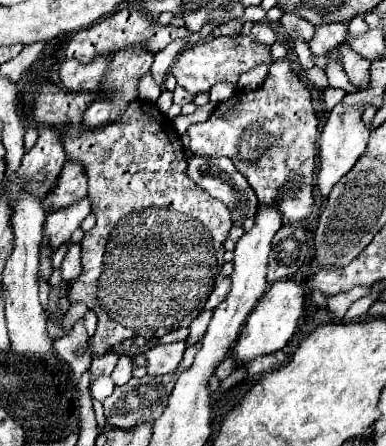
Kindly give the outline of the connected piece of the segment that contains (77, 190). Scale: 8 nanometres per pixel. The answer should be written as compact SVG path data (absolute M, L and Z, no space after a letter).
M66 162L56 186L50 192L50 200L44 200L44 212L54 212L54 210L62 210L78 200L86 198L86 176L80 164L74 162Z

